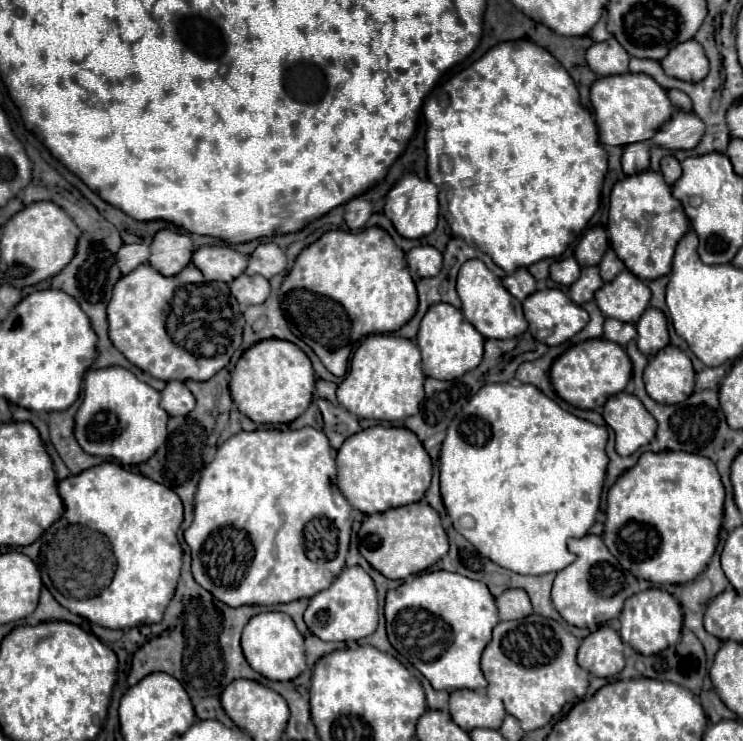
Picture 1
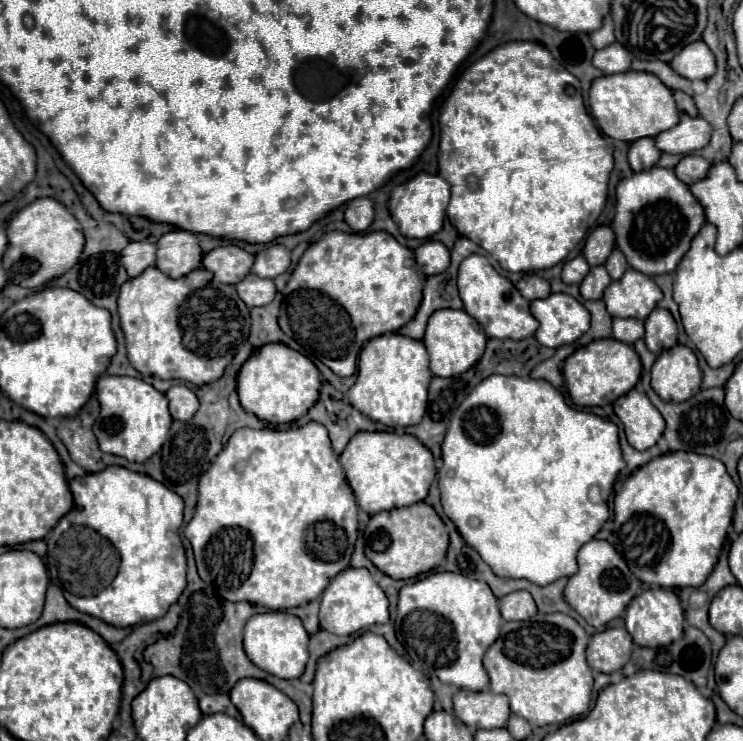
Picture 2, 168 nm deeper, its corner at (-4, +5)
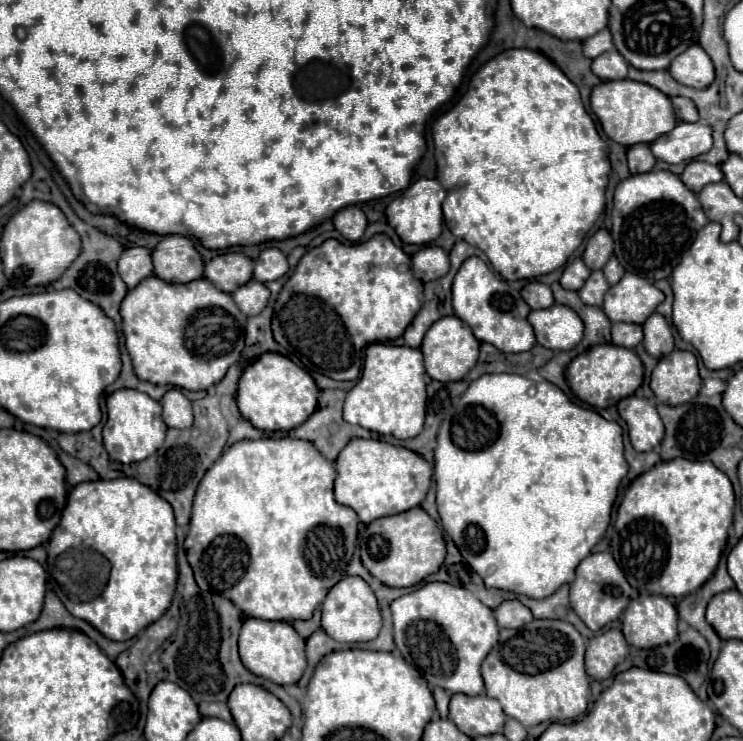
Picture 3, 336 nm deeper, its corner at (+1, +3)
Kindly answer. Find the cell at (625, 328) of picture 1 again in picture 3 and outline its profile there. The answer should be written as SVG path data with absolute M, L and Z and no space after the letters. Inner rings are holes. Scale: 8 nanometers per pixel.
M612 324L612 342L616 346L624 346L624 348L634 348L642 342L642 326L638 324Z

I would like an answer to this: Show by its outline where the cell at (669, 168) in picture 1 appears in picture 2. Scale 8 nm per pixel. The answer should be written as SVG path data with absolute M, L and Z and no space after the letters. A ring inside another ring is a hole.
M685 156L685 158L677 164L675 174L677 174L677 178L679 178L681 182L685 182L687 186L691 186L691 184L703 180L703 178L707 176L707 172L709 172L711 166L713 166L713 164L711 164L709 160L705 160L705 158L701 158L701 156Z

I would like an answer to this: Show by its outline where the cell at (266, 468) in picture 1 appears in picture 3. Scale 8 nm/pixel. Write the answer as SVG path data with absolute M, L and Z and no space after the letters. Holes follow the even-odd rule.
M260 438L260 440L240 440L240 442L232 444L212 466L214 468L210 468L208 474L204 474L204 478L200 480L200 488L196 490L196 498L194 498L192 506L192 518L190 518L190 530L188 530L188 536L184 540L184 548L188 552L188 562L194 570L196 582L202 584L202 580L206 580L214 594L232 600L246 616L254 616L254 618L262 618L262 620L286 620L286 622L292 622L298 618L308 620L312 616L312 612L316 610L316 606L322 604L328 590L336 582L340 582L340 578L346 576L346 566L348 566L352 552L354 552L354 536L358 538L356 512L348 506L338 504L334 498L334 478L336 478L334 464L328 462L314 448L314 444L308 440Z

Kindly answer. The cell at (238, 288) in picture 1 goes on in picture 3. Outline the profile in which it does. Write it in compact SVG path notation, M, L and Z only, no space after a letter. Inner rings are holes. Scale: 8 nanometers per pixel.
M256 280L246 282L244 286L240 286L236 292L232 292L232 298L236 302L236 306L246 314L246 316L256 316L264 310L264 306L268 304L270 298L270 290Z

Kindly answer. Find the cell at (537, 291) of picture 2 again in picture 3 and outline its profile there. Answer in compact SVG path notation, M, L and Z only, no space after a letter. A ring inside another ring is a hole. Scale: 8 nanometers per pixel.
M528 282L528 284L520 290L520 294L522 294L522 298L526 300L526 304L528 304L532 310L548 308L548 306L554 304L550 286L546 286L546 284L542 284L542 282Z

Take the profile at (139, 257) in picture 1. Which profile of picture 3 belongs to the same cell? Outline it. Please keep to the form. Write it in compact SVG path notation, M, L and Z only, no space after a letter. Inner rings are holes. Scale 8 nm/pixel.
M126 248L118 260L118 272L128 288L134 288L140 280L152 274L152 256L148 248Z

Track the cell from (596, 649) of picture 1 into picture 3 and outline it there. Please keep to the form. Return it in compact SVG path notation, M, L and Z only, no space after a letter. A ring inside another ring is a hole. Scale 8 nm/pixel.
M612 628L600 636L590 638L586 648L586 672L594 680L604 680L612 674L616 664L624 662L628 644L620 630Z

